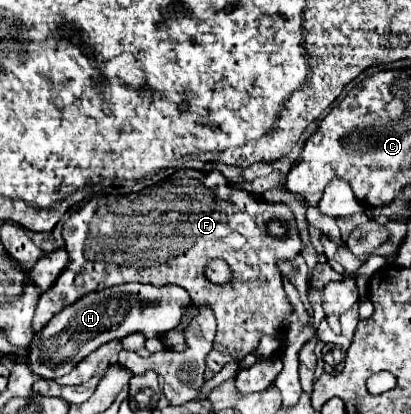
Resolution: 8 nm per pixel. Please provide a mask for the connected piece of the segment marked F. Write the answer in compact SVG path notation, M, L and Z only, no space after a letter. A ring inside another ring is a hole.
M224 177L220 179L220 187L216 187L216 191L204 187L200 181L186 181L184 185L176 185L176 183L154 185L154 187L150 187L150 193L90 199L78 211L70 213L70 217L64 223L62 235L66 241L66 251L70 253L70 269L66 269L62 273L62 277L58 277L58 281L48 289L48 293L46 291L42 293L36 315L34 315L34 323L32 323L34 333L38 329L42 329L42 325L46 325L46 321L50 321L50 317L54 317L54 313L58 313L58 309L74 303L78 297L82 297L94 289L100 289L102 285L108 287L108 285L124 283L126 273L132 277L132 281L136 279L136 283L152 284L157 287L168 284L180 285L180 287L188 289L188 293L190 293L188 312L185 313L180 325L174 331L160 335L158 339L164 343L166 349L172 349L172 351L186 349L186 343L182 341L182 326L188 324L196 316L197 306L200 304L212 305L212 309L216 313L216 321L218 321L218 331L216 331L216 341L214 341L214 359L208 361L210 369L206 369L206 379L210 379L226 363L230 363L230 361L238 363L250 351L256 351L260 345L260 339L264 335L280 337L280 333L282 333L280 329L284 327L282 321L288 315L292 315L292 305L290 305L288 295L280 281L278 261L290 261L302 249L302 241L296 231L294 215L286 205L272 205L272 203L256 199L254 195L250 195L246 191L228 187ZM274 219L278 219L286 225L284 239L276 239L268 233L268 223ZM216 257L226 259L234 271L234 279L226 285L212 285L204 277L204 267L208 265L210 259L216 259ZM146 265L152 267L154 283L144 281L146 269L142 269L142 267L146 267Z

